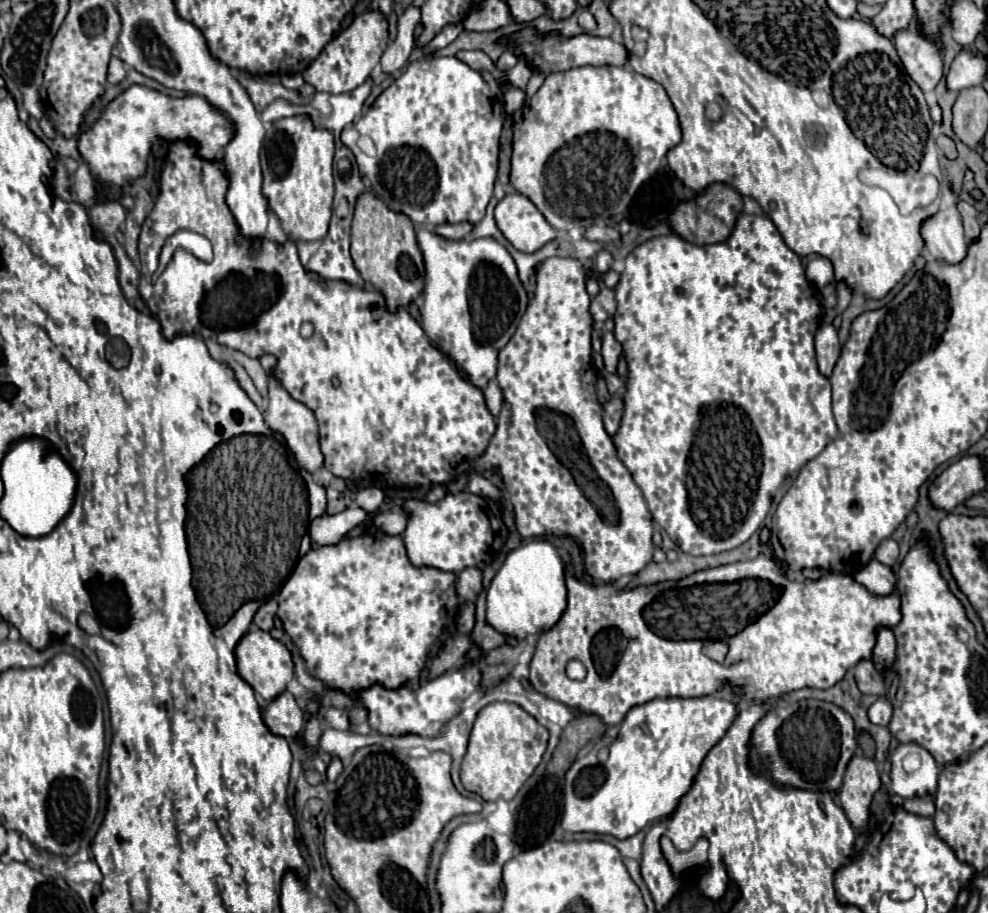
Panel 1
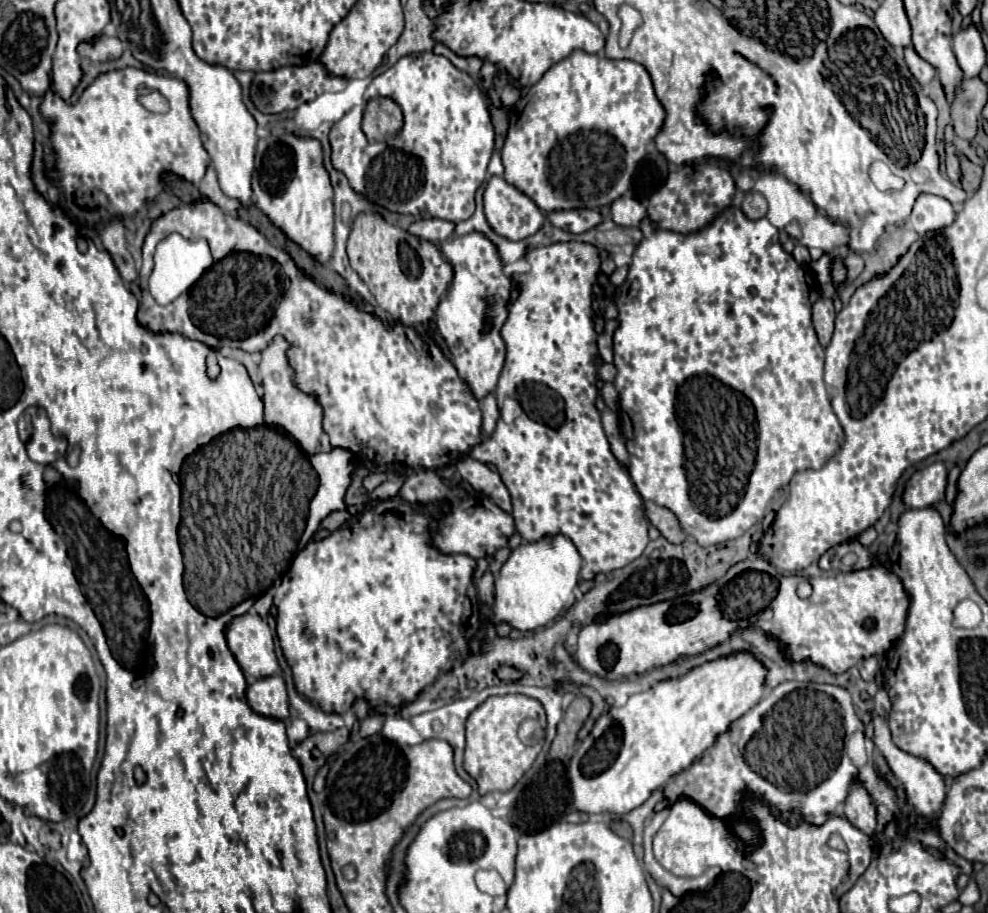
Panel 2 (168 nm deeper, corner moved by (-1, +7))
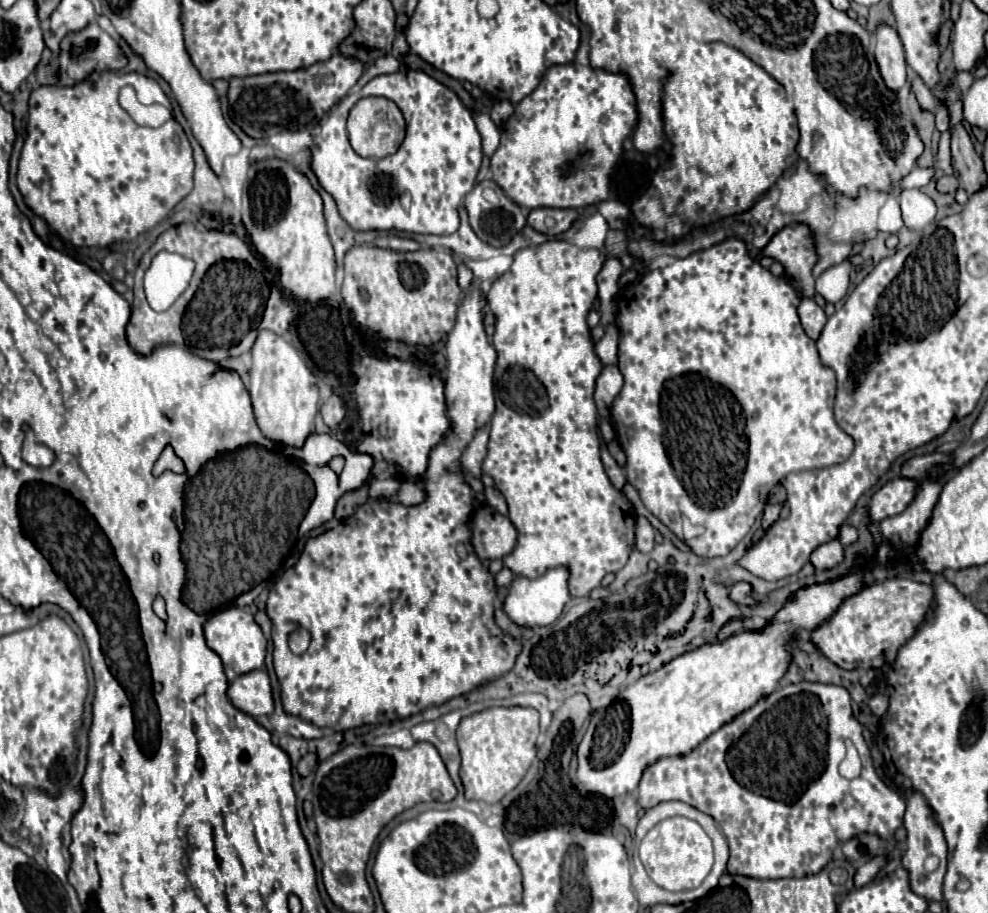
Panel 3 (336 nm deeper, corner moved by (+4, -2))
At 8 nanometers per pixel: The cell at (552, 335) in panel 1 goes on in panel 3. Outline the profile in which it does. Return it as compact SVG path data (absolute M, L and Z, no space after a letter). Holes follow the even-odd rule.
M563 240L543 242L535 248L521 248L515 252L511 268L501 278L497 278L493 282L491 290L487 292L489 308L497 318L495 334L493 334L493 346L497 350L497 366L495 366L495 404L497 404L497 408L491 418L489 450L481 464L481 470L493 478L497 490L501 490L501 494L505 496L507 506L509 506L509 520L517 528L517 544L515 544L513 552L503 558L503 564L513 574L523 574L527 578L537 578L539 574L543 574L545 570L555 568L555 566L567 566L571 570L569 590L571 590L573 598L587 596L593 588L597 588L601 584L605 574L619 572L627 564L629 554L635 548L635 510L633 510L631 502L627 500L627 496L621 490L617 490L611 484L609 476L605 474L605 468L603 468L603 462L599 456L601 440L597 436L597 408L595 408L595 400L593 400L595 378L599 376L603 364L599 362L599 356L593 350L593 340L591 340L591 332L587 326L587 314L591 310L593 298L597 296L595 276L599 274L605 258L607 258L605 252L601 252L597 248L577 248Z

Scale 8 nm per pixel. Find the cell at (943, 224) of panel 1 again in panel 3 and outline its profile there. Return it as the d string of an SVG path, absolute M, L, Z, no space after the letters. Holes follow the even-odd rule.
M903 190L899 204L901 204L901 212L903 212L903 222L909 230L919 232L919 230L927 228L929 224L933 224L937 206L921 190Z

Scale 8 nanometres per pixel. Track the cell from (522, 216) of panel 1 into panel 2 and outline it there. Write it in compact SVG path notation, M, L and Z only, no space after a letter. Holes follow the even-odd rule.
M490 177L488 185L484 189L484 215L486 215L486 221L492 225L492 229L498 235L512 239L512 241L520 241L520 239L534 235L546 221L544 213L536 207L536 203L532 199L528 199L516 187L506 183L502 177Z

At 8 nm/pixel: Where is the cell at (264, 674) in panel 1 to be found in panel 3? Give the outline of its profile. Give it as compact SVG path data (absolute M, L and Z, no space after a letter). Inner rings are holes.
M225 608L221 612L215 612L207 622L205 622L205 638L207 646L219 654L223 660L225 674L229 681L233 681L241 674L249 674L253 670L259 670L265 666L265 650L267 650L267 640L259 628L259 624L253 620L253 614L245 608Z

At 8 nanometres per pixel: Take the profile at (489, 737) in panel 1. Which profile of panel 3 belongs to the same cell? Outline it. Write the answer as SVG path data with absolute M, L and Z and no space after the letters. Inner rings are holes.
M487 708L463 718L457 728L457 744L461 750L461 780L465 786L465 798L495 804L511 792L537 756L537 736L539 712L535 708Z

